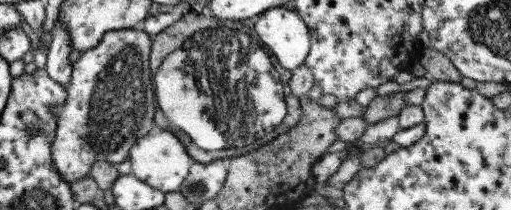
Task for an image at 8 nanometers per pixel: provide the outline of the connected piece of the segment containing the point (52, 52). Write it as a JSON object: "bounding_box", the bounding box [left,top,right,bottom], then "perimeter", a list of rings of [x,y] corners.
{"bounding_box":[45,18,73,88],"perimeter":[[[57,18],[50,34],[51,40],[47,49],[45,70],[56,83],[66,88],[73,68],[73,65],[70,64],[71,37],[65,23]]]}

